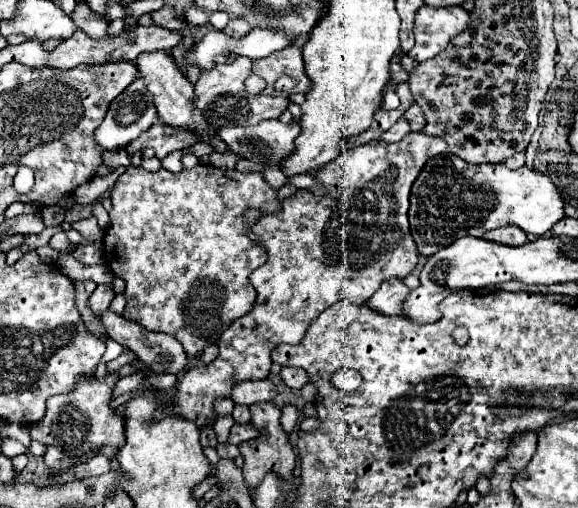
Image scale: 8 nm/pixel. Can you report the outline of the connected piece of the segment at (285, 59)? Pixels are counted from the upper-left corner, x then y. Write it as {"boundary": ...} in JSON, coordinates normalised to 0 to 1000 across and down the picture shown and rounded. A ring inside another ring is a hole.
{"boundary":[[[510,83],[507,91],[479,102],[479,106],[469,106],[465,114],[455,114],[455,118],[445,118],[445,130],[438,134],[438,142],[445,150],[452,150],[462,169],[452,185],[458,189],[491,189],[500,191],[507,183],[531,185],[542,169],[542,161],[535,157],[535,150],[528,146],[528,126],[524,126],[524,110],[521,110],[521,91]],[[486,146],[500,146],[507,154],[514,154],[514,169],[510,169],[503,181],[481,181],[472,173],[476,157],[486,150]]]}

